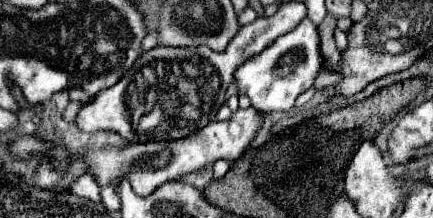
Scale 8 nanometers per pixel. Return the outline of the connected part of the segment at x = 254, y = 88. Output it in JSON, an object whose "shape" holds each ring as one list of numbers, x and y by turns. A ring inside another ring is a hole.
{"shape":[[305,17,293,31,277,37,261,53,243,61,235,71,235,83,239,93,245,93,257,111,289,111,295,105,295,99,313,85,321,65,323,59,319,51,317,27]]}

